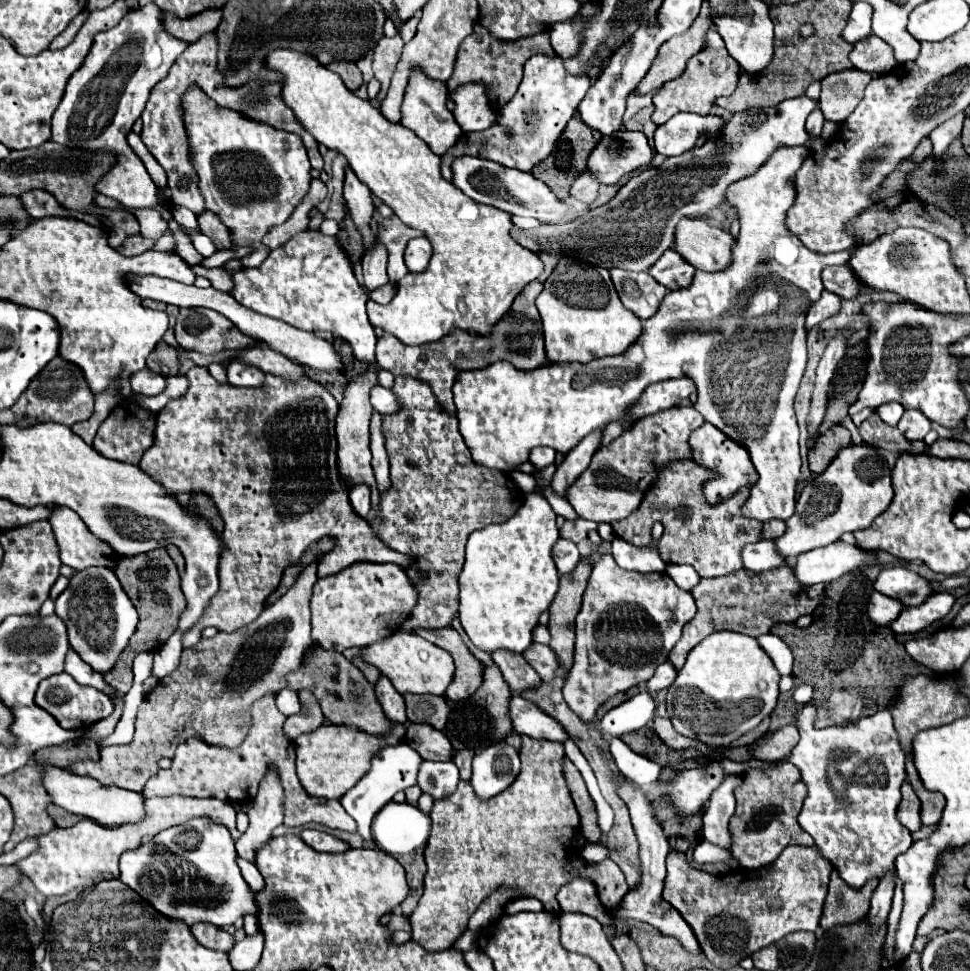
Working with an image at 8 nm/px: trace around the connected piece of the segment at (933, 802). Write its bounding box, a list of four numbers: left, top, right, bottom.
[906,754,946,826]

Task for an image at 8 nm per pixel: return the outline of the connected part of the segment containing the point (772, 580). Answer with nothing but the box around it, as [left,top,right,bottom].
[670,564,824,670]

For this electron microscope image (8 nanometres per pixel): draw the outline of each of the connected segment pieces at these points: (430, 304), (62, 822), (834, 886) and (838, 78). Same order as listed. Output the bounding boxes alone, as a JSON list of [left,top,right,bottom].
[[266,48,544,346],[50,806,82,828],[820,870,878,930],[820,68,872,122]]

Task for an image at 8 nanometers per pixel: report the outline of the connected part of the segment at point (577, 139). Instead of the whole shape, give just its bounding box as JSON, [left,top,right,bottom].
[532,112,602,200]

